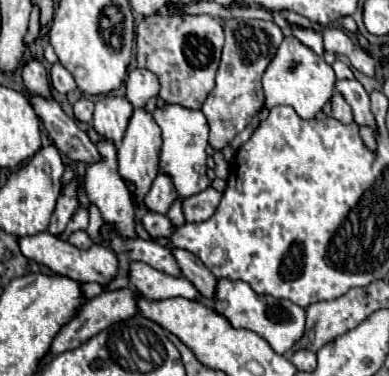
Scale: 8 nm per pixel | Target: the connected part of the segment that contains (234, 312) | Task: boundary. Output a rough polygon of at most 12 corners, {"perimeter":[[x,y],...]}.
{"perimeter":[[219,280],[215,310],[277,354],[305,332],[305,308]]}

